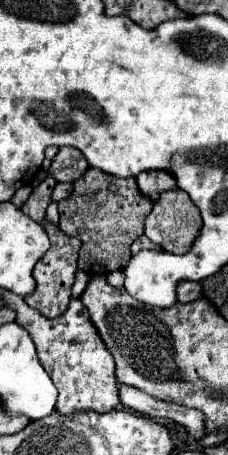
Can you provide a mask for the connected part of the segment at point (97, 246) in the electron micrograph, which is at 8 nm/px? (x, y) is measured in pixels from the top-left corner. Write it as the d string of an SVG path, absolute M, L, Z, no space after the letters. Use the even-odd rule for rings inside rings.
M91 167L79 181L73 183L73 193L65 201L59 201L61 231L77 235L83 241L79 251L79 269L89 275L123 271L131 257L129 247L139 235L143 235L145 217L151 213L151 207L153 201L139 193L135 179L119 179Z

